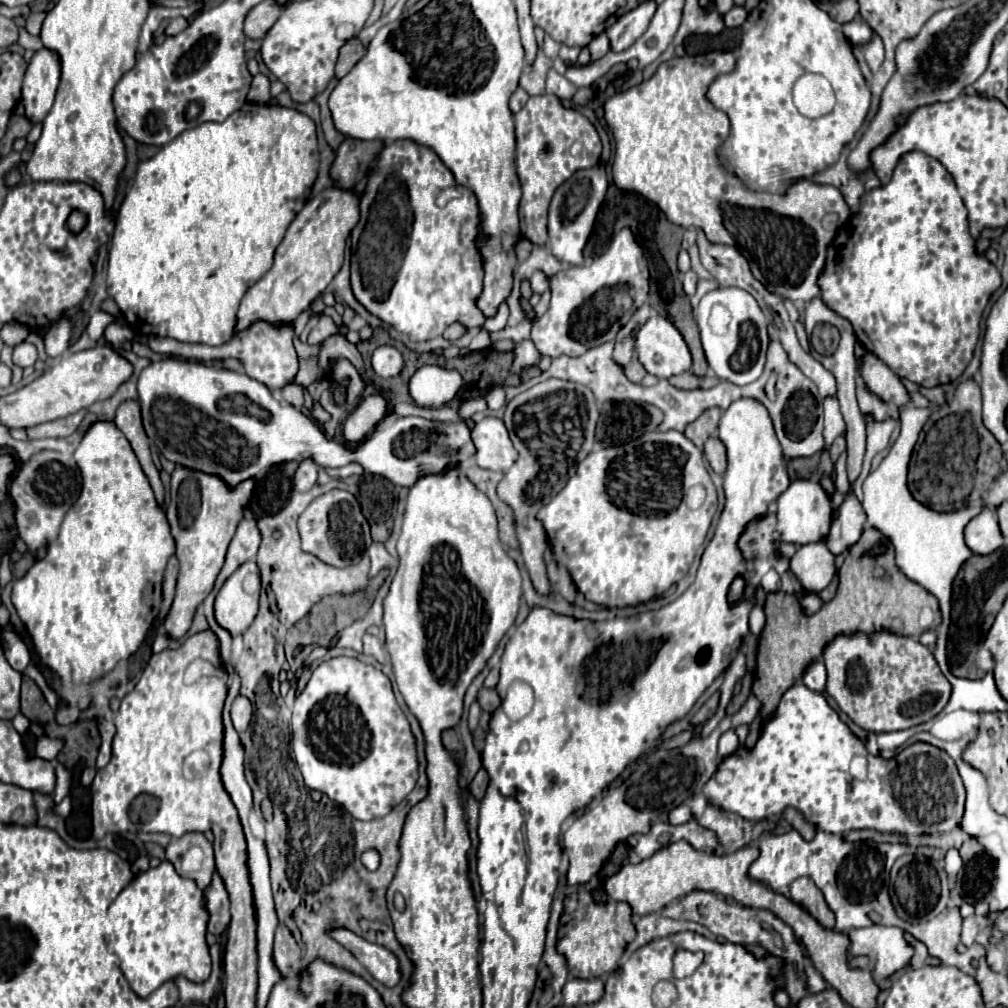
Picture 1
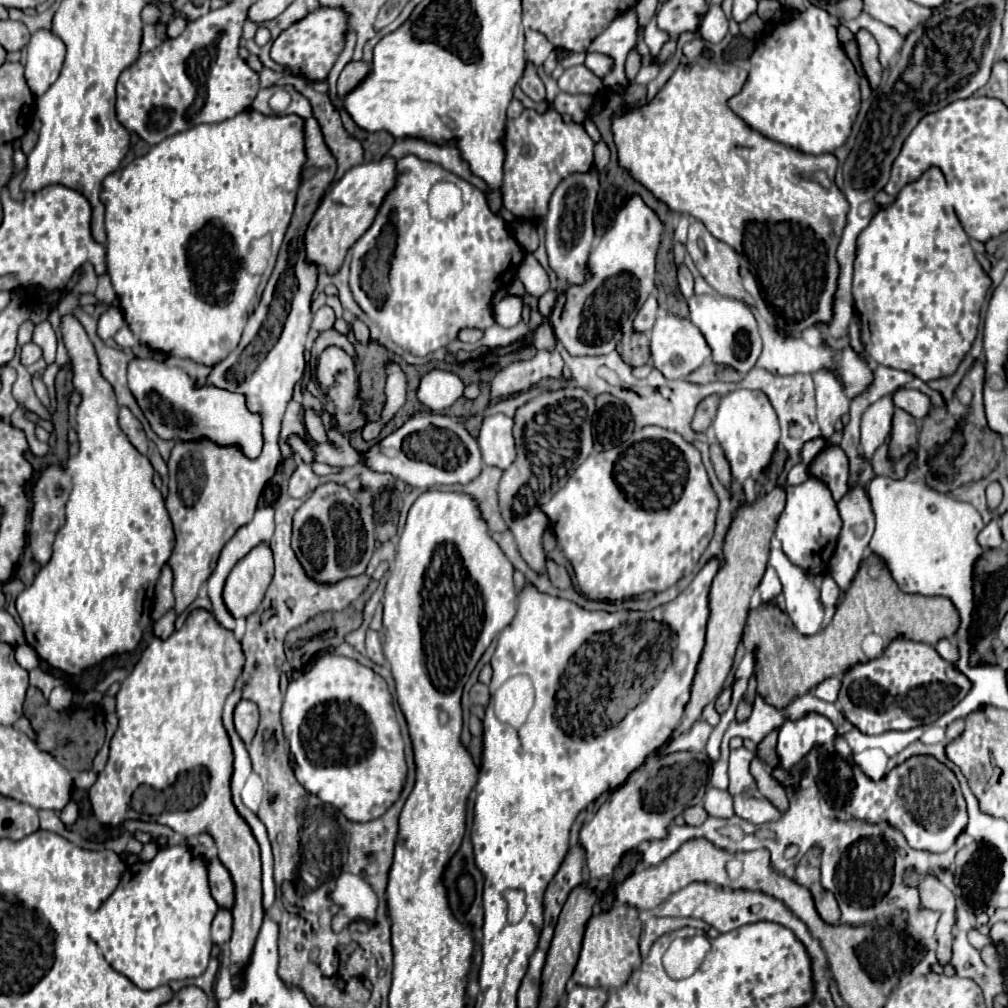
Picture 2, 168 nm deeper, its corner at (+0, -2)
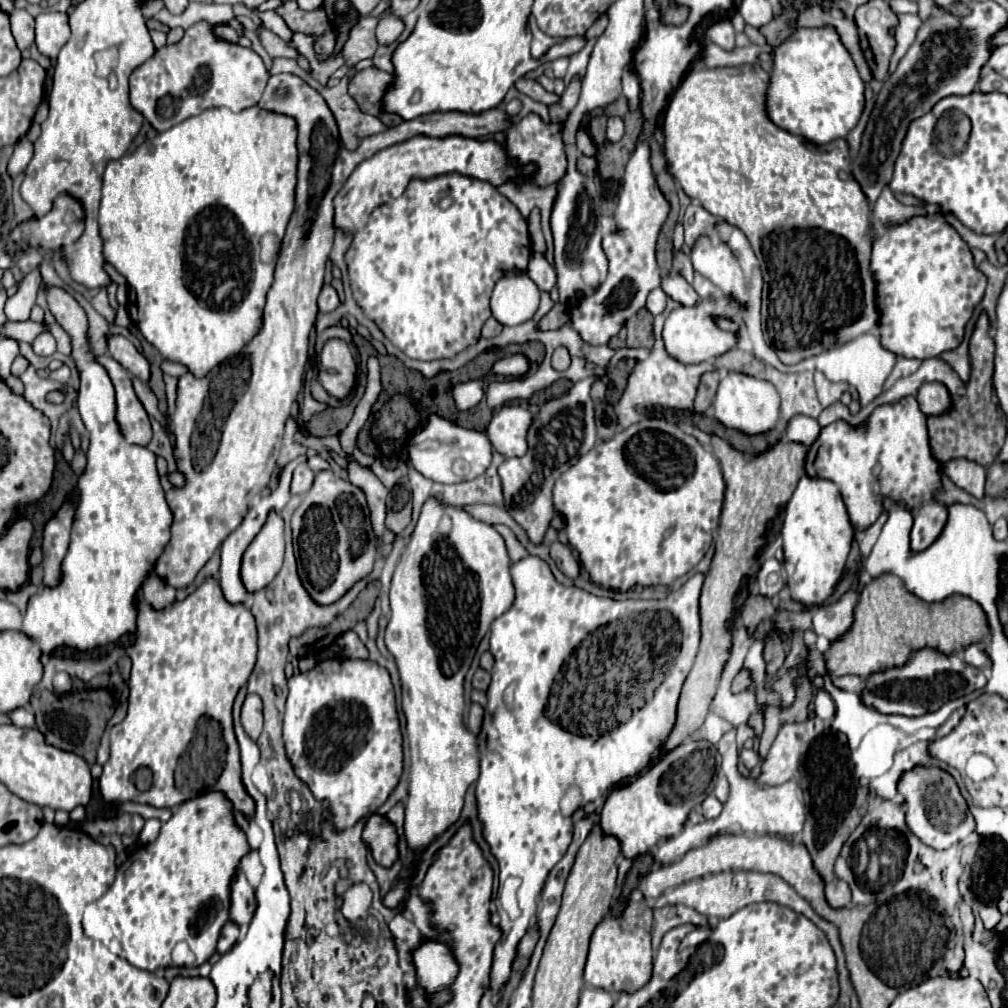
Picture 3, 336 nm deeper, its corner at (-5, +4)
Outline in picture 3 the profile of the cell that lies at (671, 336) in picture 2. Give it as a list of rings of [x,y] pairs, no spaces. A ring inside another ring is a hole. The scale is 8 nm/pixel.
[[[709,298],[709,300],[701,300],[697,306],[691,306],[691,308],[685,308],[685,306],[675,308],[667,316],[665,328],[663,328],[665,350],[675,360],[681,360],[681,364],[701,364],[701,362],[707,362],[707,360],[713,360],[717,356],[725,354],[727,350],[731,350],[737,344],[737,338],[735,338],[735,334],[717,328],[713,322],[713,316],[721,314],[721,316],[733,318],[737,314],[737,310],[739,310],[739,306],[735,302],[731,302],[729,298],[721,298],[721,300]]]

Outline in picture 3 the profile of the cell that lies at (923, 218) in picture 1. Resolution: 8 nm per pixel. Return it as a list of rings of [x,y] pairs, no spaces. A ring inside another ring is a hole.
[[[947,212],[913,216],[901,224],[885,230],[873,240],[871,266],[875,280],[875,302],[879,312],[879,336],[881,346],[903,358],[939,358],[943,352],[955,350],[965,336],[965,326],[973,316],[975,306],[981,304],[987,276],[975,266],[969,244],[959,236],[959,232],[947,222]]]

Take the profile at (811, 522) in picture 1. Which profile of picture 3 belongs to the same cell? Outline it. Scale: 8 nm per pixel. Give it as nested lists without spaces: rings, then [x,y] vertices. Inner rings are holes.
[[[803,476],[787,504],[781,536],[791,598],[803,604],[823,602],[839,582],[853,540],[853,526],[837,486],[831,480]]]

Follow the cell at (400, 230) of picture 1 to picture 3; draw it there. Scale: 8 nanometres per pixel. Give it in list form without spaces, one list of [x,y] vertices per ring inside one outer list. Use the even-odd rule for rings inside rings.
[[[451,172],[429,180],[413,178],[397,200],[375,208],[367,226],[355,232],[345,260],[355,302],[381,328],[385,338],[409,358],[435,360],[451,358],[479,340],[479,330],[491,316],[489,300],[497,280],[519,266],[525,270],[529,256],[527,220],[519,214],[515,204],[501,196],[493,184]],[[447,188],[455,204],[447,210],[439,210],[439,192]]]

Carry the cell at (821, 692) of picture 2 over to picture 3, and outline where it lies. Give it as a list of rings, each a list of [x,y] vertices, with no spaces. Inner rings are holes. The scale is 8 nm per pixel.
[[[839,676],[839,678],[833,678],[833,684],[837,688],[845,688],[847,692],[859,692],[861,686],[863,686],[863,678],[859,678],[859,676]]]

